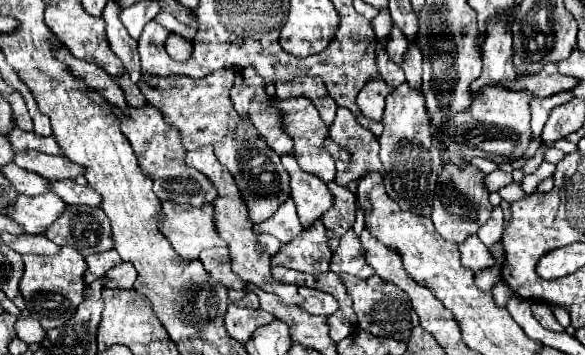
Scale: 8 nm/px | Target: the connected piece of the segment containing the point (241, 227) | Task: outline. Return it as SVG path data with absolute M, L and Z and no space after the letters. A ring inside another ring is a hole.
M210 147L188 151L186 165L194 167L194 169L202 171L206 177L210 177L210 181L218 189L218 203L214 203L214 207L216 207L216 229L218 229L220 237L228 243L234 273L244 283L252 283L252 285L256 285L258 289L262 289L266 293L274 293L284 305L302 305L302 297L298 295L296 285L280 283L280 281L272 279L272 275L270 275L270 255L268 255L268 251L264 247L258 245L258 233L252 229L254 223L252 223L252 219L248 215L248 207L246 207L246 203L244 203L244 199L242 199L242 195L240 195L240 191L236 187L236 181L228 173L228 169L222 163L218 163L214 151Z

